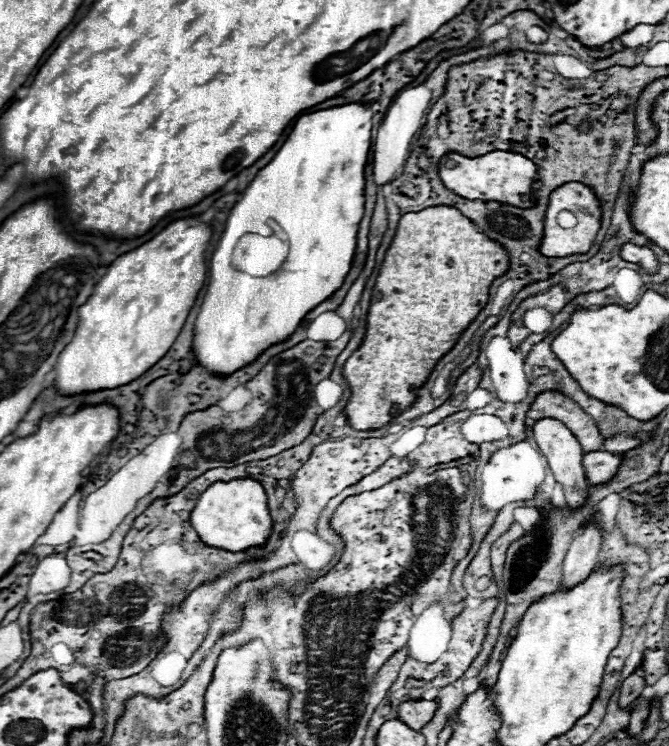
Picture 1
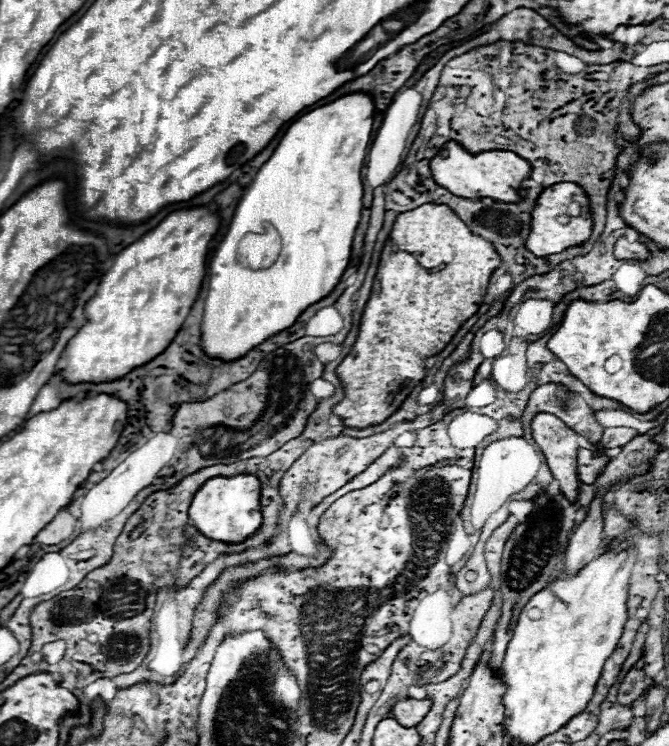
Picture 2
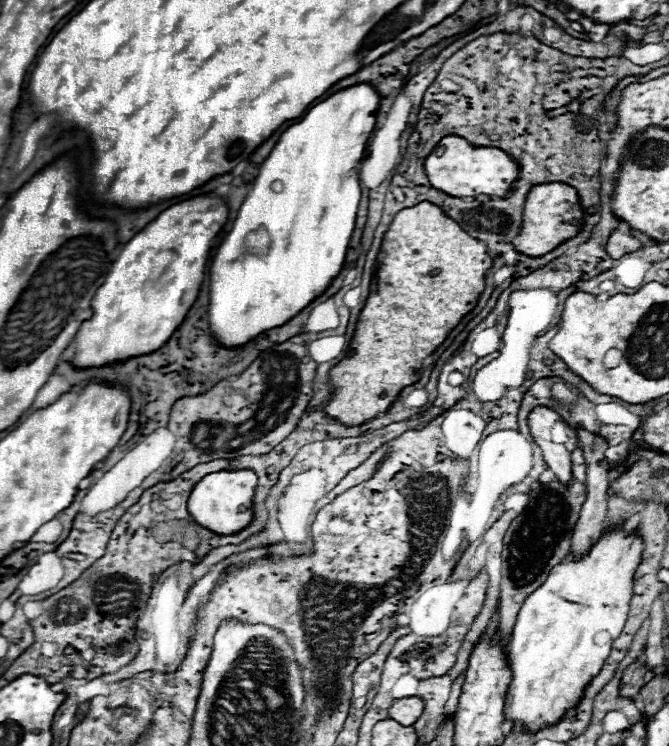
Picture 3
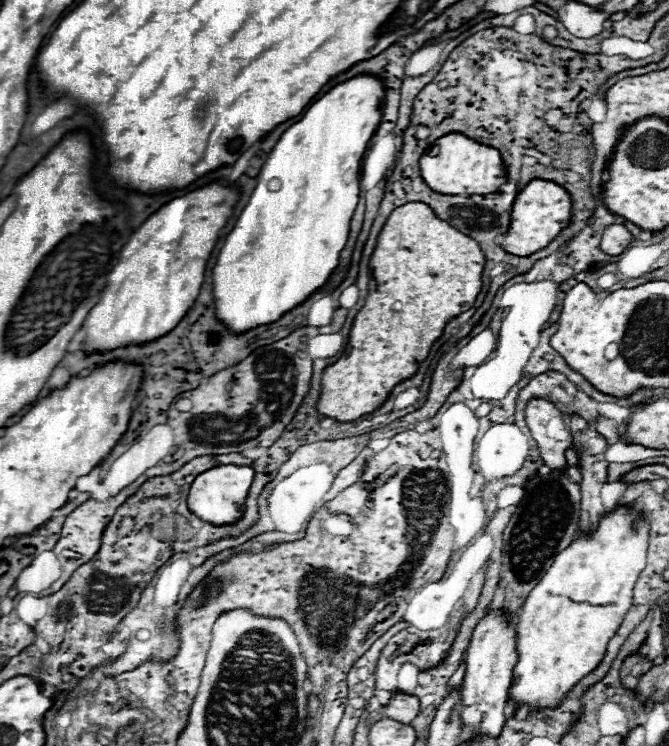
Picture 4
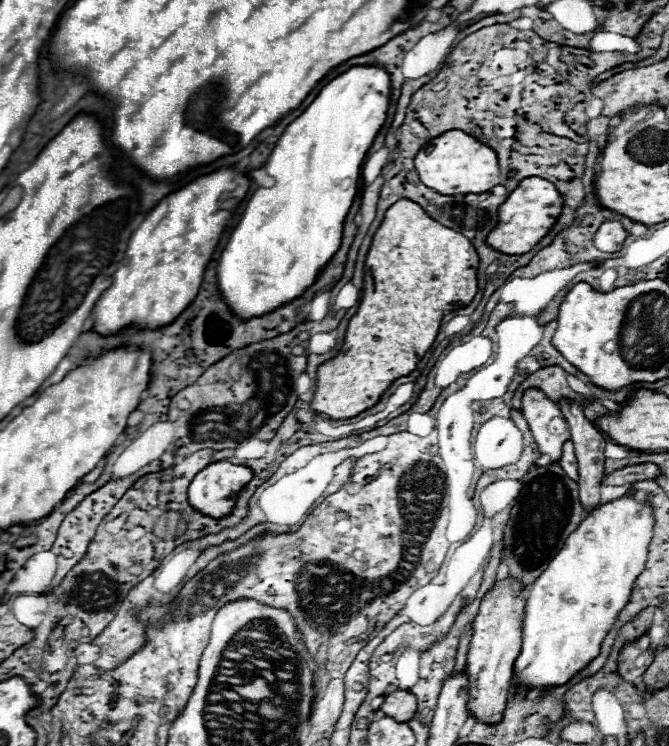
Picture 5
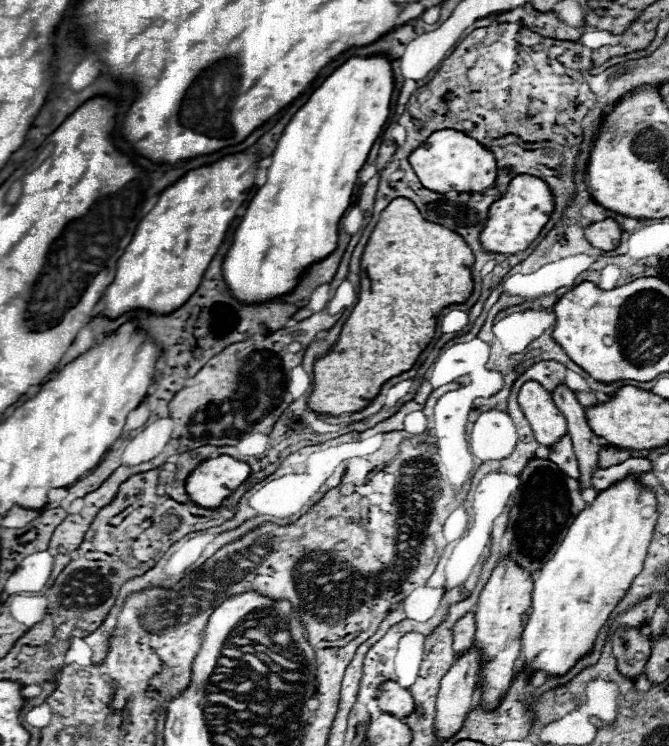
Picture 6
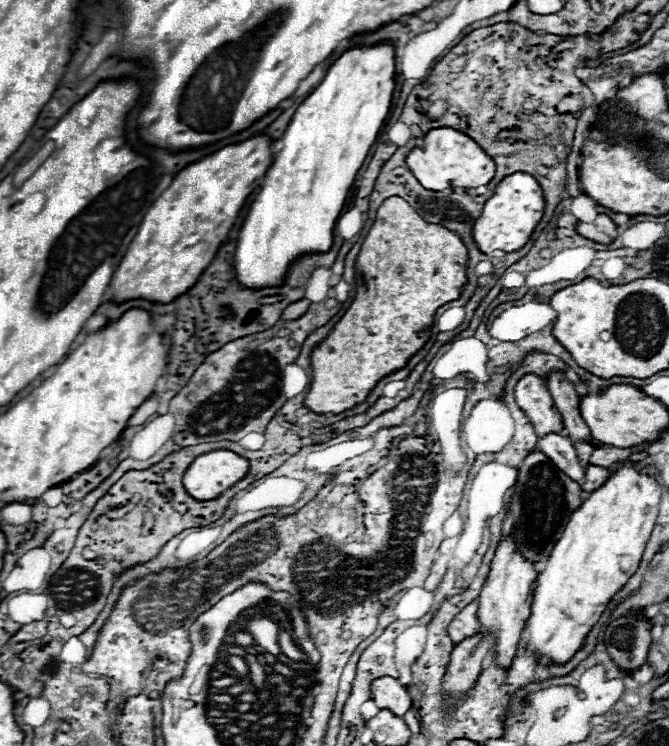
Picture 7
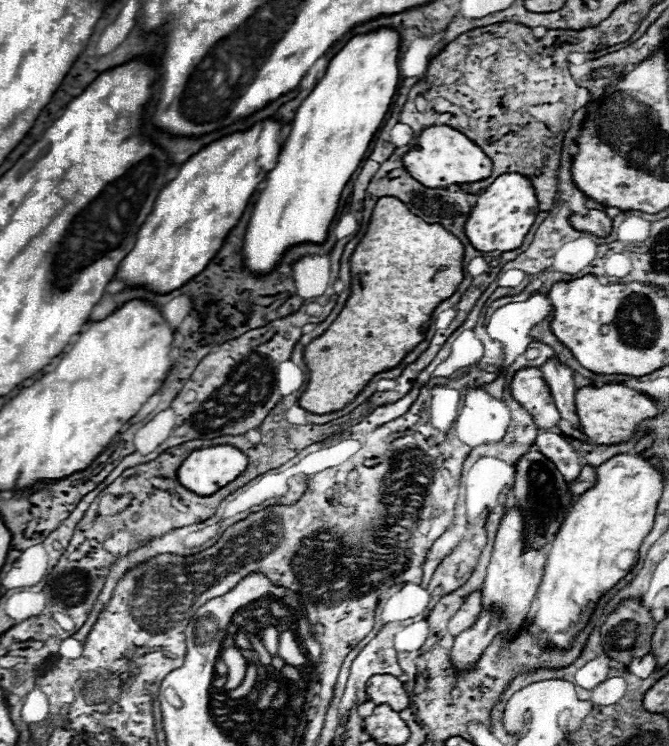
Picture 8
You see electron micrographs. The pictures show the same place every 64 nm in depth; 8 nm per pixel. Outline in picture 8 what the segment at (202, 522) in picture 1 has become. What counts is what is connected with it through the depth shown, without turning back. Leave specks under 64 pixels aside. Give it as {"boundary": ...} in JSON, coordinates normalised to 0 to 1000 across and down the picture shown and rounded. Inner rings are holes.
{"boundary":[[[344,595],[308,598],[287,603],[281,614],[269,622],[266,643],[275,654],[311,665],[353,643],[371,625],[365,606]]]}

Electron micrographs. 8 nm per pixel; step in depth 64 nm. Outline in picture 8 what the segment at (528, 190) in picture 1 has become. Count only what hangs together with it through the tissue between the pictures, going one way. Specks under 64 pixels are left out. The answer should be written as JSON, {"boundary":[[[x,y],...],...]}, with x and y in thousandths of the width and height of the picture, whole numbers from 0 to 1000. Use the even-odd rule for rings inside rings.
{"boundary":[[[643,169],[625,180],[625,193],[601,212],[604,225],[637,252],[667,252],[673,247],[709,244],[729,239],[735,231],[735,214],[720,204],[714,193],[697,185],[691,177],[673,169]]]}

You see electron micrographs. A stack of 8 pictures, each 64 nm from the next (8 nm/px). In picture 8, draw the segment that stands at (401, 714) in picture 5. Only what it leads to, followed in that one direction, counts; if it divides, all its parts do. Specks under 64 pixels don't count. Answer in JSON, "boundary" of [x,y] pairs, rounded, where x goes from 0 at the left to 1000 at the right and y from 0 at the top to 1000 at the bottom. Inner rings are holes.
{"boundary":[[[562,903],[550,909],[547,930],[550,930],[550,938],[556,938],[559,944],[586,946],[586,952],[592,954],[604,952],[613,944],[604,917],[586,903]]]}

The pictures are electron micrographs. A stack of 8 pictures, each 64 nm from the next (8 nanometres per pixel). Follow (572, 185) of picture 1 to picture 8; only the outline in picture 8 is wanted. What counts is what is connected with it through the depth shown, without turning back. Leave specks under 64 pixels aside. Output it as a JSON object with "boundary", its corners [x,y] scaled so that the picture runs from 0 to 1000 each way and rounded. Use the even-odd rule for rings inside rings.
{"boundary":[[[759,231],[747,233],[732,249],[726,249],[717,260],[712,260],[712,273],[703,279],[694,311],[703,327],[717,338],[738,338],[738,335],[756,338],[780,327],[786,311],[798,300],[801,287],[804,287],[804,271],[792,241],[771,231]]]}

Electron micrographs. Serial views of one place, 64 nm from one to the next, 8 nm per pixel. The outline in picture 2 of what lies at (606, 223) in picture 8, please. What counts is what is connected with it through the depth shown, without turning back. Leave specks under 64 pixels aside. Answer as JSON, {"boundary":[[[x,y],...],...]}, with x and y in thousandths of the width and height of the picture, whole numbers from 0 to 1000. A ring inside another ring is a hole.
{"boundary":[[[927,316],[918,327],[918,343],[927,349],[942,349],[942,346],[963,349],[969,343],[969,332],[960,324],[939,324],[933,316]]]}

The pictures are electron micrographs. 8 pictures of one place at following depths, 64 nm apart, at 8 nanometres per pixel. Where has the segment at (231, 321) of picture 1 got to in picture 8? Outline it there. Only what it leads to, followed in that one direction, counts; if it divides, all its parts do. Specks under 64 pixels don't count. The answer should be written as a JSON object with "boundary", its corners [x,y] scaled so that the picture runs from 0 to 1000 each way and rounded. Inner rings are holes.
{"boundary":[[[568,35],[550,46],[526,48],[514,59],[514,64],[493,80],[484,102],[472,110],[469,121],[448,139],[433,166],[433,177],[425,188],[413,225],[398,233],[398,239],[384,252],[386,268],[380,273],[374,300],[368,306],[362,332],[365,351],[377,365],[404,365],[422,346],[425,335],[439,327],[487,322],[487,311],[505,279],[508,257],[538,223],[559,177],[571,169],[574,155],[586,139],[598,107],[595,72],[598,46],[589,38]]]}

